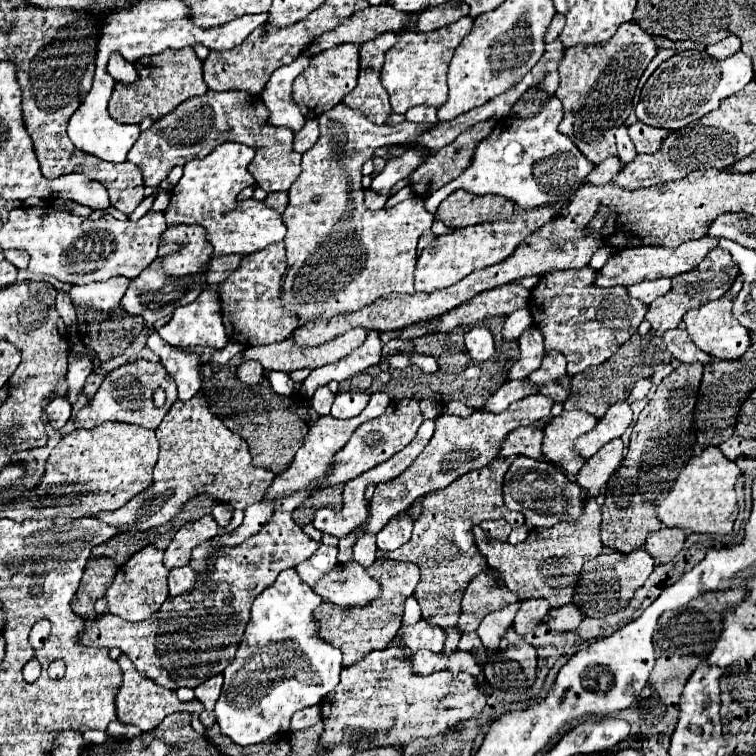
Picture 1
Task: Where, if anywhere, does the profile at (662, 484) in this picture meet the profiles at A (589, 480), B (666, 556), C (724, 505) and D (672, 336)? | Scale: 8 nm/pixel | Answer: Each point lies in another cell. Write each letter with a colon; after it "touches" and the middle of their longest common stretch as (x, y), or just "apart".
A: touches (613, 471)
B: touches (652, 532)
C: touches (669, 490)
D: touches (692, 362)

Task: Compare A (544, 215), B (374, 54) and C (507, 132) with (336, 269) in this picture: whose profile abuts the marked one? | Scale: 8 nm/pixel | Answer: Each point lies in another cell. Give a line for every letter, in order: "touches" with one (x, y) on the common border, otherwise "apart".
A: touches (413, 274)
B: touches (363, 114)
C: touches (427, 209)

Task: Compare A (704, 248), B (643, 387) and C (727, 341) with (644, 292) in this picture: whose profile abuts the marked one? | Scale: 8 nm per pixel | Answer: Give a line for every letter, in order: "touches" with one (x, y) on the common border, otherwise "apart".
A: touches (648, 279)
B: apart
C: apart

